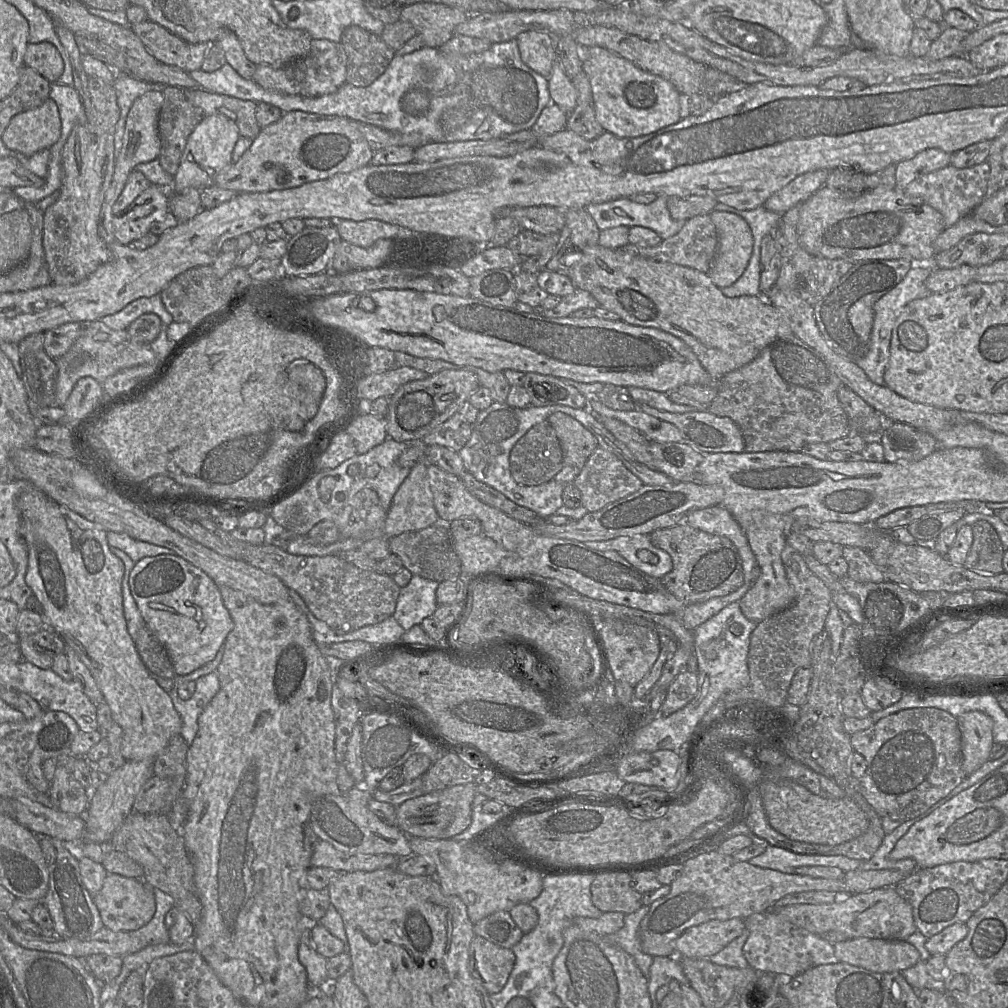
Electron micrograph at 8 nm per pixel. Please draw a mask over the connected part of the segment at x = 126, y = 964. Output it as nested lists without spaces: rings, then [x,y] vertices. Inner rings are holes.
[[[194,939],[182,944],[168,942],[165,944],[148,945],[138,952],[123,957],[123,964],[120,974],[115,978],[112,985],[105,985],[106,993],[115,993],[115,991],[125,982],[129,974],[134,970],[146,971],[154,959],[169,956],[183,951],[194,950]]]

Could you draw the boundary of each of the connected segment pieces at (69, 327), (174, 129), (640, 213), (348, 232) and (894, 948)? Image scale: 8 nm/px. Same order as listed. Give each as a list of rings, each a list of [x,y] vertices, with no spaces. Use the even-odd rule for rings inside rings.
[[[68,322],[46,331],[44,349],[48,356],[57,360],[66,354],[77,338],[89,327],[90,322]]]
[[[166,86],[162,92],[164,101],[158,121],[161,139],[158,159],[163,170],[174,176],[187,139],[204,118],[204,113],[187,100],[184,89],[177,86]]]
[[[659,195],[650,204],[639,204],[630,198],[618,198],[600,204],[590,204],[585,209],[599,230],[618,226],[640,226],[653,230],[662,240],[677,234],[685,221],[671,218],[665,195]]]
[[[368,219],[364,221],[332,220],[343,241],[367,248],[382,238],[392,241],[402,241],[400,238],[400,226],[381,220]]]
[[[864,937],[834,944],[834,954],[840,962],[876,973],[902,972],[921,959],[907,941]]]

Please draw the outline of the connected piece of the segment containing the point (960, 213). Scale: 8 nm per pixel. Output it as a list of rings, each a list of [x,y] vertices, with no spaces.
[[[988,161],[969,168],[957,168],[949,164],[942,169],[917,177],[908,184],[904,192],[908,196],[922,199],[940,212],[947,228],[971,214],[973,209],[982,202],[987,191],[989,176],[990,165]]]

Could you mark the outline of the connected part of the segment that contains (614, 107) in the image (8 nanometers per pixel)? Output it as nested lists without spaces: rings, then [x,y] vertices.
[[[601,47],[581,48],[582,69],[589,78],[596,120],[619,138],[645,136],[677,123],[680,92],[661,76],[635,66],[627,59]]]

